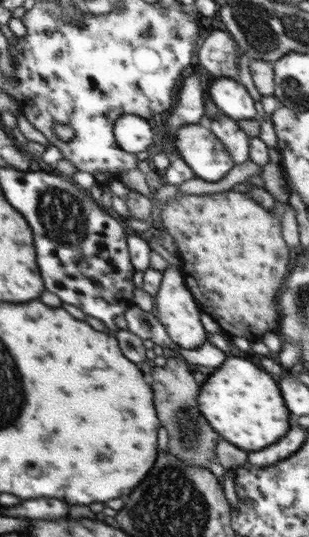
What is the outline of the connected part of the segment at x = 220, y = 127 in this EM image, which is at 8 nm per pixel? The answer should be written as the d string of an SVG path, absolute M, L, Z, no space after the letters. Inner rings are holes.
M220 115L220 117L208 121L208 126L210 126L210 130L224 144L230 159L234 160L236 165L246 163L250 159L249 139L238 128L236 120L230 119L226 115Z

